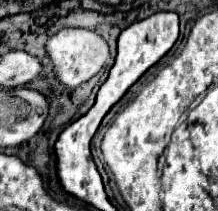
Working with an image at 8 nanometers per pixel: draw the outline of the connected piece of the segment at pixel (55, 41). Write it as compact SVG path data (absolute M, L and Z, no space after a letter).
M60 29L56 35L52 35L46 41L46 55L52 59L54 63L54 77L66 87L66 89L74 89L80 83L88 81L90 77L94 77L108 59L108 45L106 41L90 31L90 29Z

